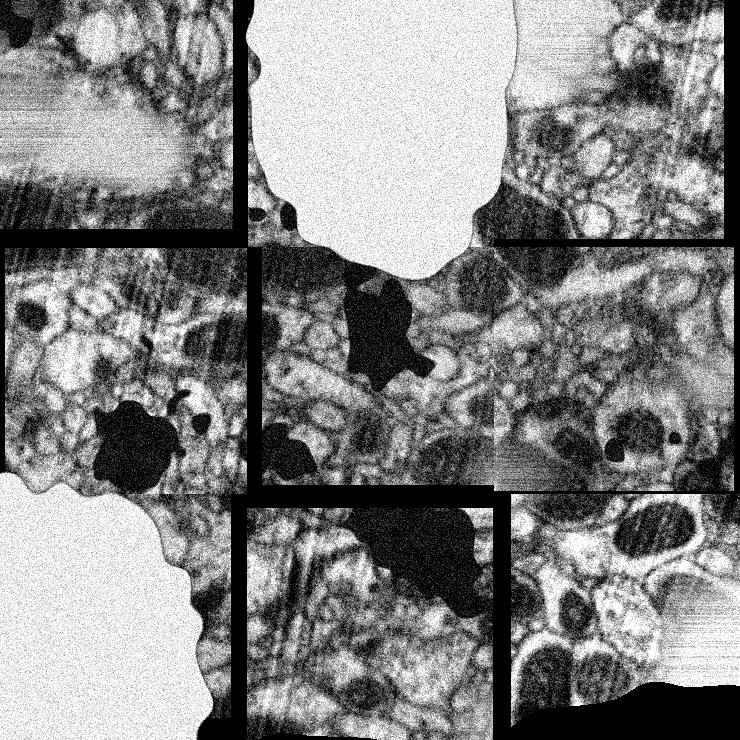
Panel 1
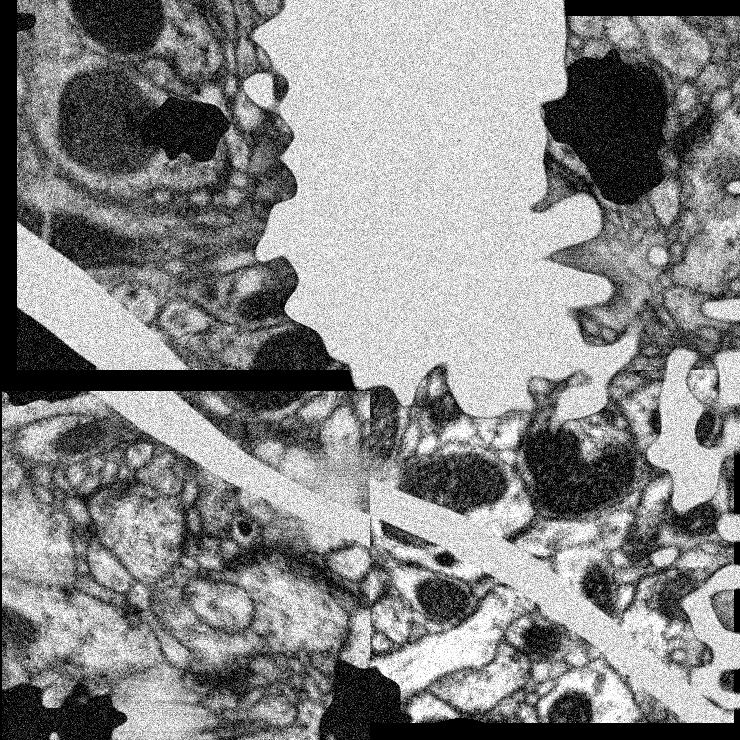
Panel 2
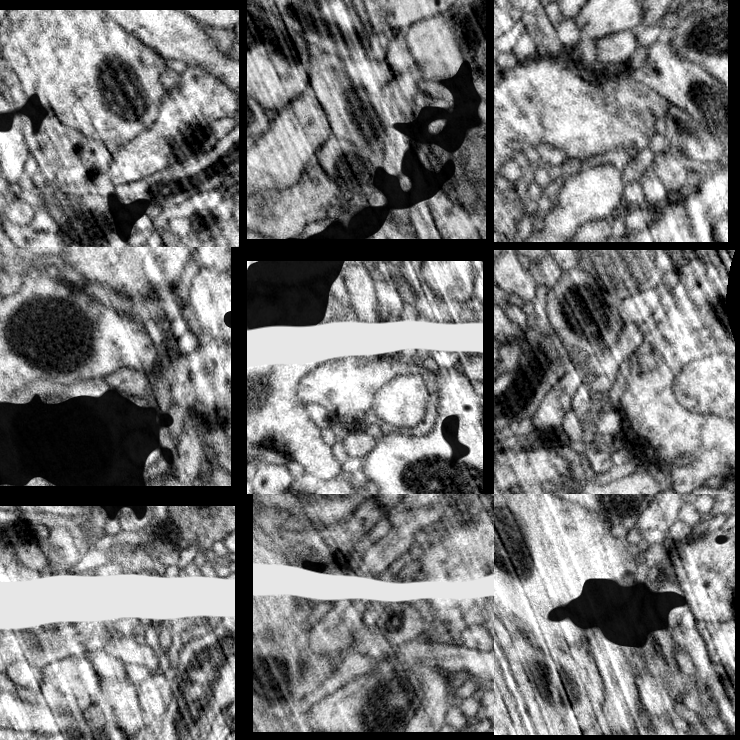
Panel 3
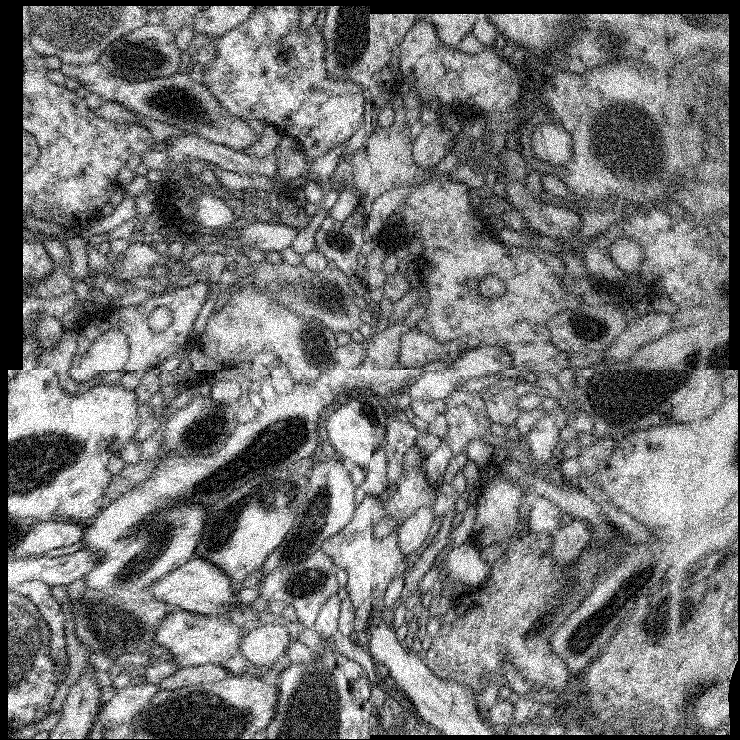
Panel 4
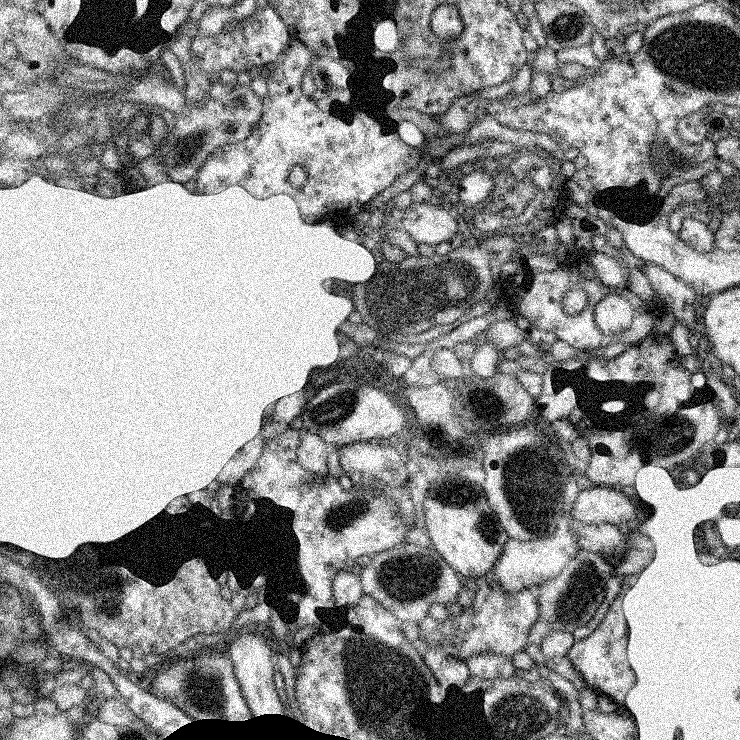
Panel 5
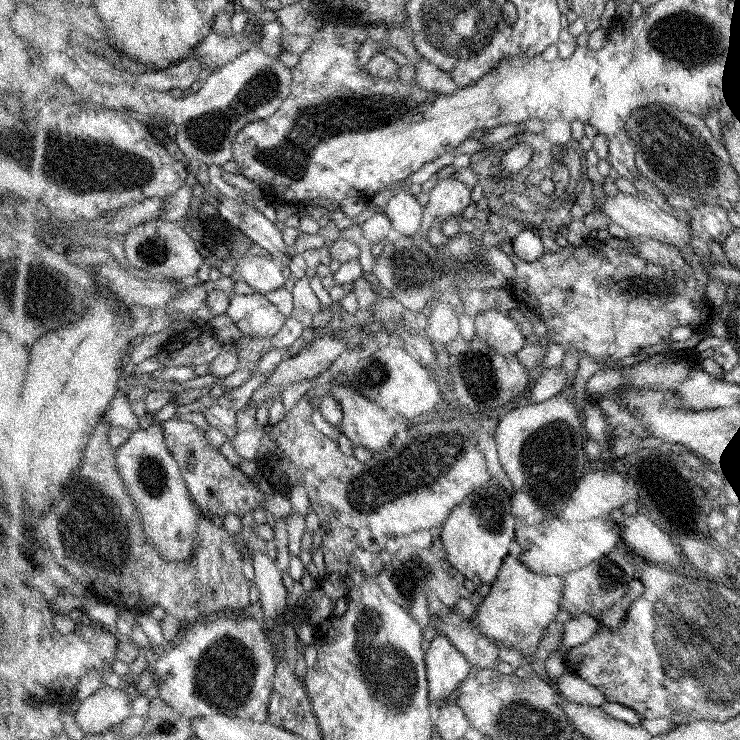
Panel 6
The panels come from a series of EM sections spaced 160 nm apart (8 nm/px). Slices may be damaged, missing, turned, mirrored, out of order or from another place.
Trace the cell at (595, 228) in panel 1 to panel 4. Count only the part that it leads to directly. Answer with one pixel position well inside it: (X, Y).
(31, 262)

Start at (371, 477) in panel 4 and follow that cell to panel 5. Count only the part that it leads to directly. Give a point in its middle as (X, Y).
(314, 452)

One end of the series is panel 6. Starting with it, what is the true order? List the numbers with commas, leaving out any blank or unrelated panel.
6, 5, 4, 3, 2, 1

